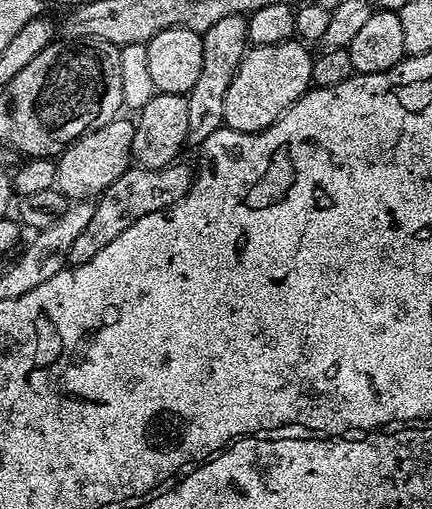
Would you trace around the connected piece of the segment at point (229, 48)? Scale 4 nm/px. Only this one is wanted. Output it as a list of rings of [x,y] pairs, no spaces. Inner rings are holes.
[[[244,17],[224,18],[219,24],[211,24],[201,35],[203,40],[203,72],[199,72],[199,80],[195,80],[195,88],[187,95],[188,143],[200,146],[211,132],[220,129],[224,118],[223,96],[227,96],[227,87],[231,84],[231,76],[239,68],[247,49],[247,21]]]

